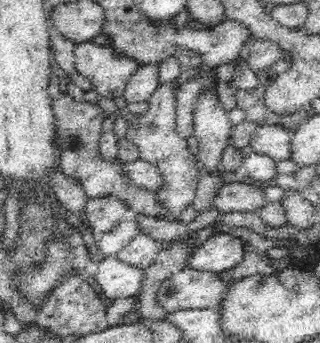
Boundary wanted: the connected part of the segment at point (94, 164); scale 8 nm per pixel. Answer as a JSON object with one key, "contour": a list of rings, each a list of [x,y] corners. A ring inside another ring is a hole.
{"contour":[[[54,93],[51,98],[56,121],[55,145],[60,148],[60,156],[57,158],[58,170],[79,181],[87,198],[111,195],[126,202],[135,213],[151,217],[163,216],[166,210],[158,203],[155,193],[129,180],[122,169],[123,161],[118,158],[113,160],[101,158],[98,148],[103,134],[101,127],[107,118],[106,112],[103,112],[97,104],[90,104],[85,100],[75,102],[74,98],[65,93]]]}

